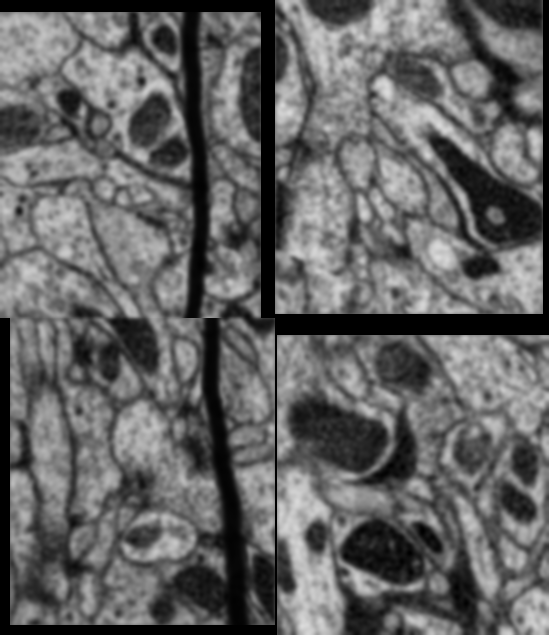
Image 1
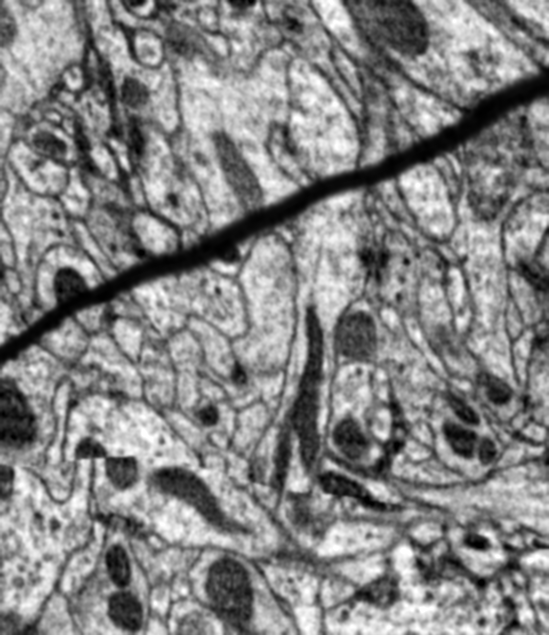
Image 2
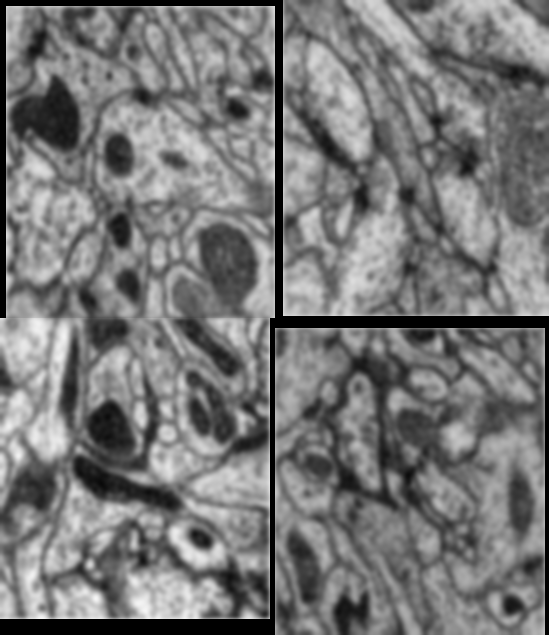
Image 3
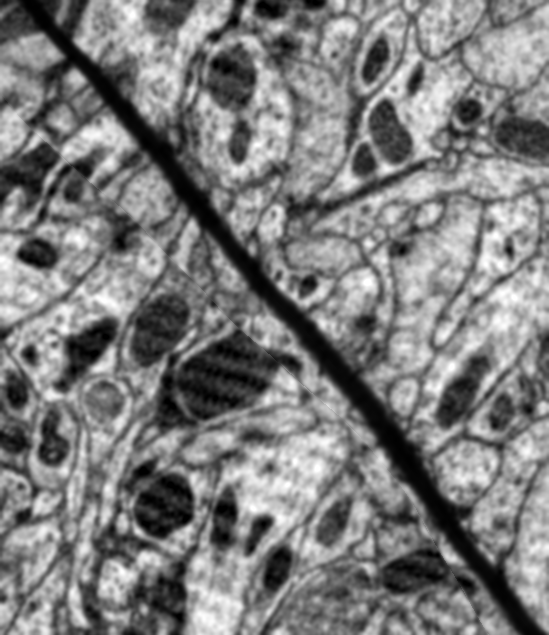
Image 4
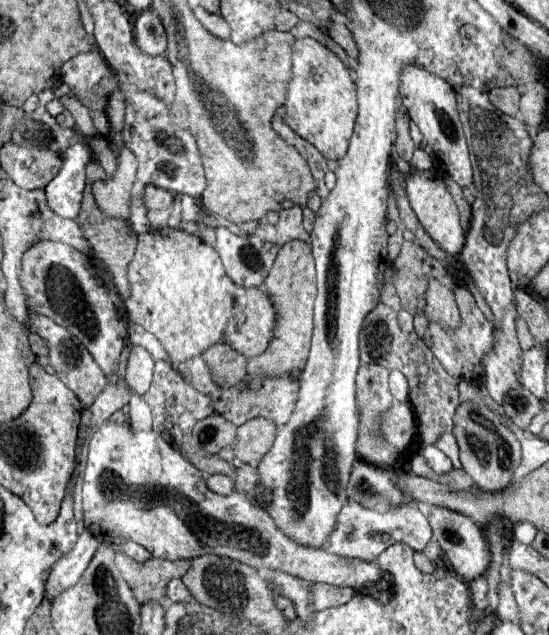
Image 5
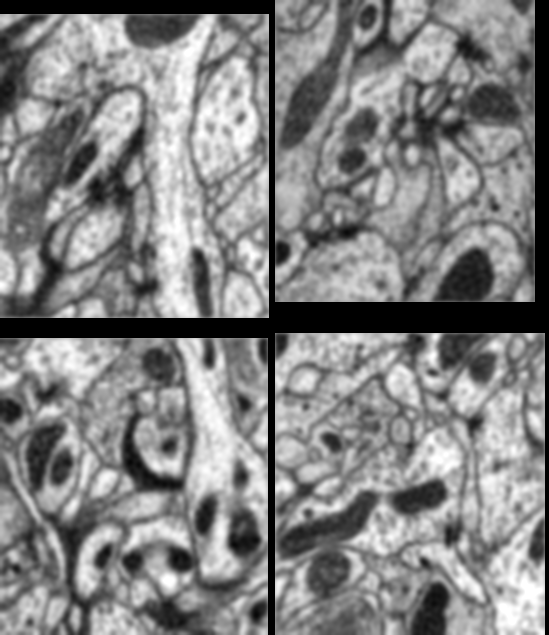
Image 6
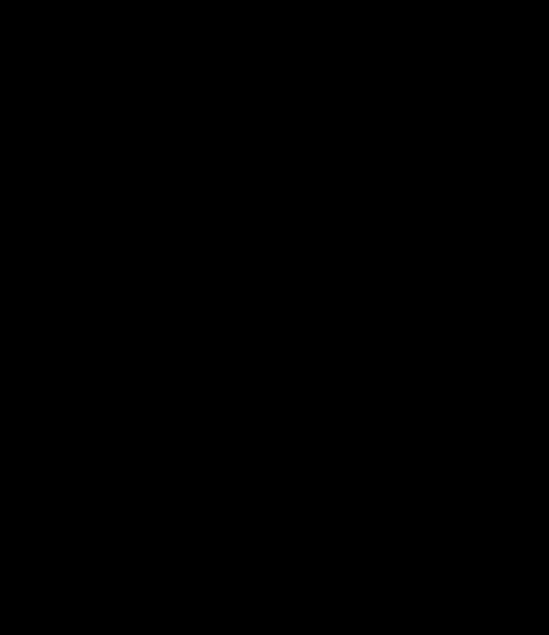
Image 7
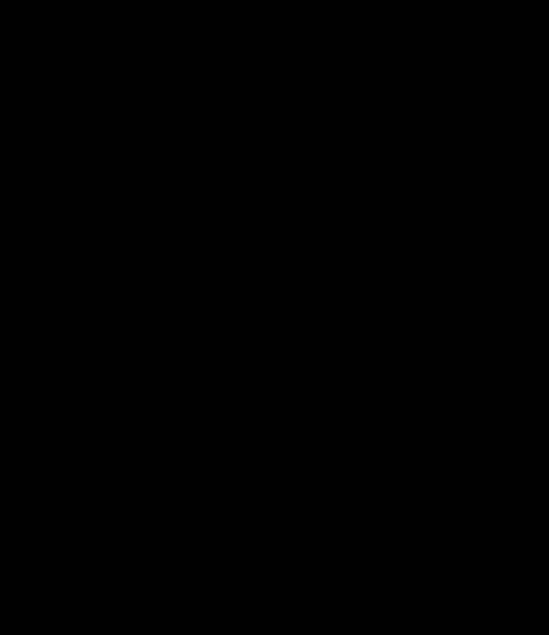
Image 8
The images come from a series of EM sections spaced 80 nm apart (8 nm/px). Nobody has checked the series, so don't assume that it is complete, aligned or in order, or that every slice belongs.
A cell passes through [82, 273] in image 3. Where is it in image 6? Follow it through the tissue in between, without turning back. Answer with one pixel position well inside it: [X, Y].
[445, 556]

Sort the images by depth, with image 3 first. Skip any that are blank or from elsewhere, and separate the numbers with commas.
3, 2, 5, 6, 1, 4

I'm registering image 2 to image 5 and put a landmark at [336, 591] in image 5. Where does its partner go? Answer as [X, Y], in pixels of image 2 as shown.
[334, 593]

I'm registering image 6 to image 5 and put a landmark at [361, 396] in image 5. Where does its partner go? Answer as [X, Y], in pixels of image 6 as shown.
[180, 423]

